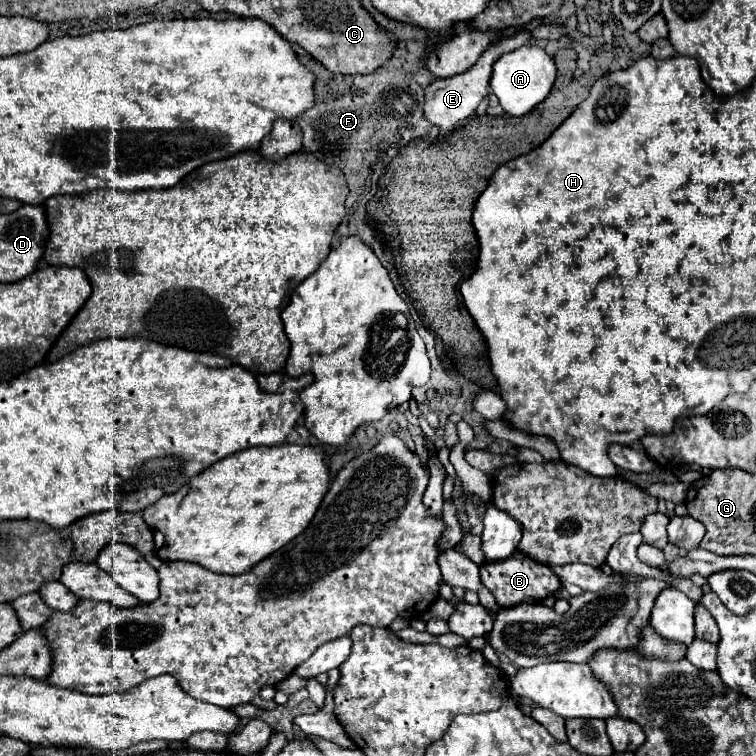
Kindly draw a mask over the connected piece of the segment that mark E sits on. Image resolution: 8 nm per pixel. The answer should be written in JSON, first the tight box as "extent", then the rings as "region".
{"extent":[424,29,532,133],"region":[[[526,29],[518,31],[514,35],[506,35],[506,37],[498,39],[498,41],[494,41],[492,47],[488,47],[480,55],[478,63],[472,69],[468,69],[466,73],[452,75],[448,79],[436,79],[434,83],[430,83],[426,87],[426,105],[424,105],[426,119],[432,121],[434,125],[438,125],[442,129],[442,133],[450,133],[452,129],[456,129],[458,123],[468,119],[476,111],[478,103],[488,95],[488,91],[490,91],[490,77],[492,77],[492,65],[496,63],[496,59],[502,57],[504,53],[510,53],[510,51],[526,45],[530,39],[532,39],[532,33],[526,31]]]}

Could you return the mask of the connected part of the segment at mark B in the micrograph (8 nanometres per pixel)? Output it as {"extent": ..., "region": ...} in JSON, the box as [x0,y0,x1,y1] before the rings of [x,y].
{"extent":[480,553,562,607],"region":[[[516,553],[504,561],[484,563],[480,567],[480,579],[482,579],[482,585],[494,595],[498,607],[516,607],[520,603],[540,603],[562,587],[560,579],[556,579],[550,567],[540,565],[530,557],[524,557],[524,553]]]}

